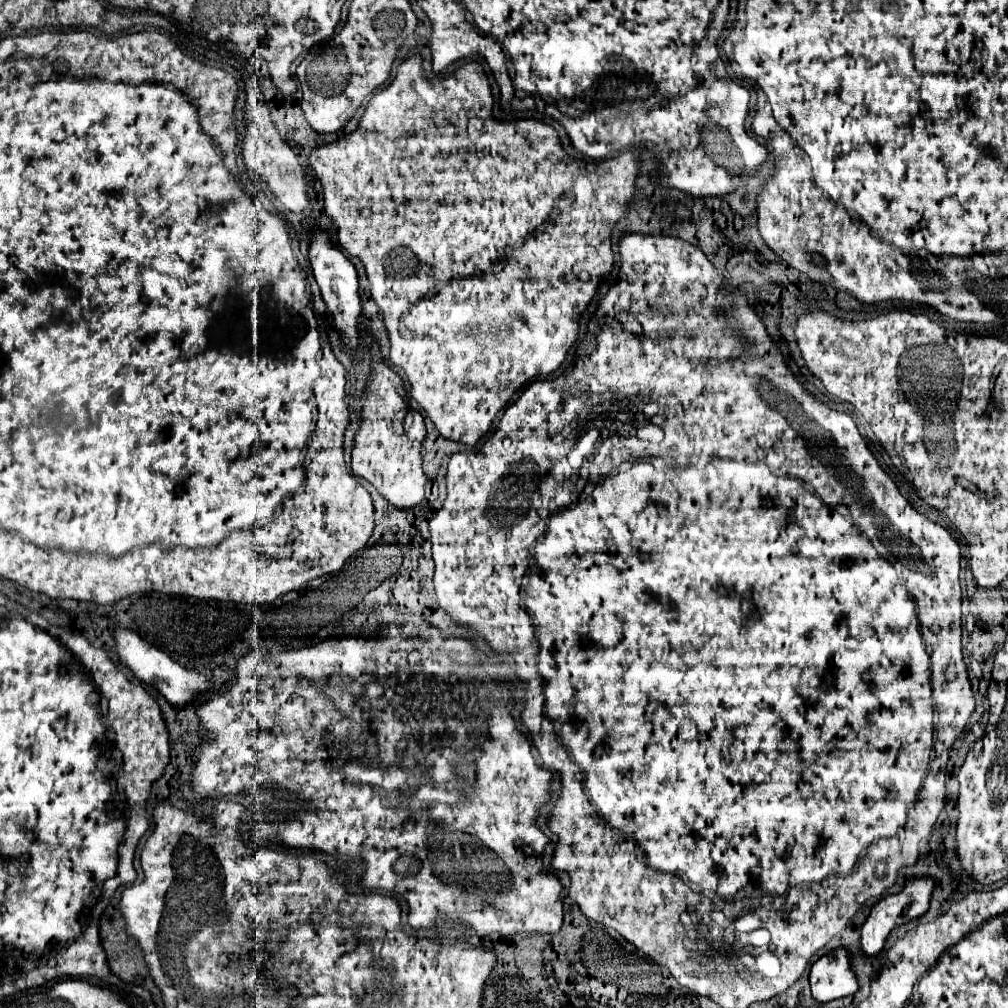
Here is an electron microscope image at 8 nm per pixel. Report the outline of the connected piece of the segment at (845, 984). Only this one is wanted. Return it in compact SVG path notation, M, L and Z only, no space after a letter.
M837 949L811 967L811 993L819 1003L853 995L859 989L857 979L849 967L849 953Z

